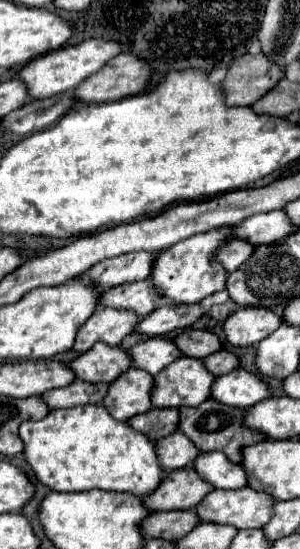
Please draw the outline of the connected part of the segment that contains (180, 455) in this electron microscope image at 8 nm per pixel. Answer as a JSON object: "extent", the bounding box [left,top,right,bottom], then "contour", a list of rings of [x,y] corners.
{"extent":[155,431,199,471],"contour":[[[181,431],[159,439],[155,447],[157,447],[159,465],[163,471],[175,471],[185,465],[191,465],[199,453],[195,445],[191,445],[191,441]]]}

